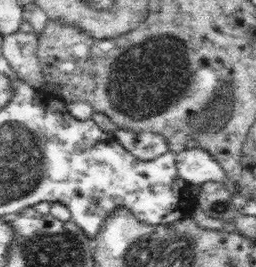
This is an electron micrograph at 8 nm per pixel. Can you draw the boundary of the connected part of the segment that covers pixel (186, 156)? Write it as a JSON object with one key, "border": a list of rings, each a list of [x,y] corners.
{"border":[[[189,148],[176,153],[178,176],[191,186],[205,182],[227,182],[222,166],[205,148]]]}

